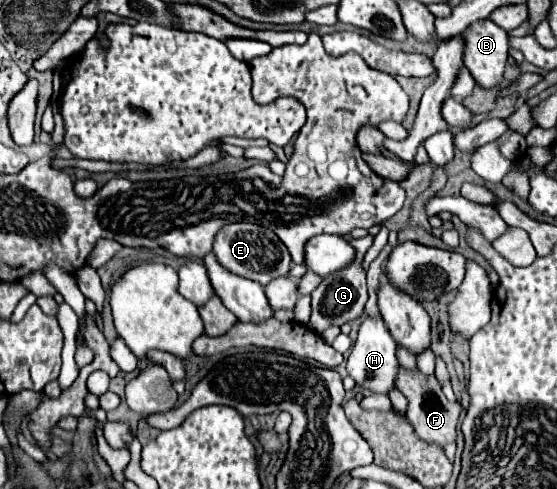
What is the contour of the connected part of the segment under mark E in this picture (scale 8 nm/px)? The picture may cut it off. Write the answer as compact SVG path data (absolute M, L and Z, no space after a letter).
M230 223L220 231L220 241L214 241L214 255L218 263L234 275L258 281L260 285L268 285L276 277L286 277L290 273L292 257L286 245L266 227L256 223Z

